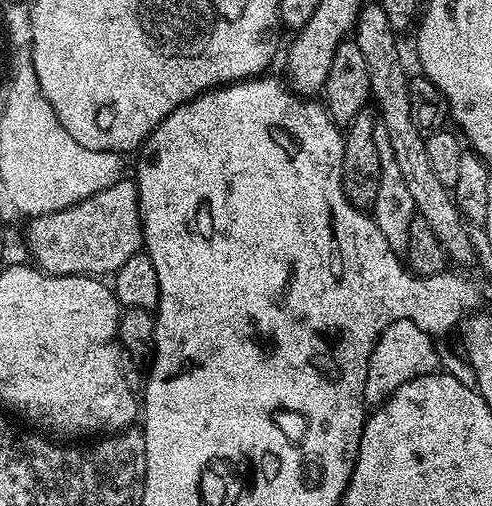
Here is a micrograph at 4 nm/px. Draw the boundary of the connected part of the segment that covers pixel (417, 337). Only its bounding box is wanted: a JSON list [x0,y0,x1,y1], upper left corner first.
[365,318,437,408]

